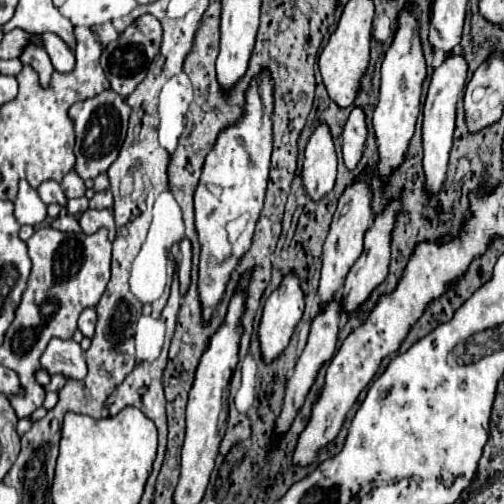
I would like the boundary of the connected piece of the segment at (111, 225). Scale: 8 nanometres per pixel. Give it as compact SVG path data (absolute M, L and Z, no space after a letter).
M85 210L79 218L79 224L85 234L93 234L99 228L109 230L109 240L115 238L115 222L113 222L113 212L107 210Z

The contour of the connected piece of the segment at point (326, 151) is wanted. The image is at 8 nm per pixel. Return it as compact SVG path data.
M321 124L313 132L309 144L305 146L301 180L307 196L319 202L327 192L333 190L335 174L337 174L337 154L333 148L329 128Z

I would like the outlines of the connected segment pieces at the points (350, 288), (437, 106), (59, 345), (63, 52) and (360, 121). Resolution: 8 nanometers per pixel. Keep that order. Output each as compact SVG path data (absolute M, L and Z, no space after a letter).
M393 200L393 202L383 210L383 214L379 214L379 216L375 218L373 228L365 234L365 250L363 250L361 258L355 262L355 266L349 270L347 280L345 280L345 286L343 286L343 290L341 290L341 312L345 312L345 314L355 312L355 310L371 296L371 292L387 278L391 230L393 230L393 224L395 224L395 218L397 218L399 210L401 210L401 202L399 202L399 200Z
M453 54L443 60L439 70L433 72L427 100L423 106L423 172L425 172L425 190L437 194L443 188L449 152L453 146L453 128L455 128L455 106L465 88L467 80L467 62L461 54Z
M53 338L41 356L41 368L47 374L63 374L65 378L83 380L87 376L87 364L83 350L75 340Z
M43 32L43 34L37 36L37 38L39 38L39 42L43 44L43 48L47 50L53 66L55 66L59 72L69 72L69 70L73 70L75 58L73 58L69 46L67 46L57 34Z
M353 108L351 116L345 124L345 132L343 132L343 160L345 166L349 170L355 170L357 162L363 156L363 148L365 148L365 138L367 138L367 126L365 126L365 114L361 108Z

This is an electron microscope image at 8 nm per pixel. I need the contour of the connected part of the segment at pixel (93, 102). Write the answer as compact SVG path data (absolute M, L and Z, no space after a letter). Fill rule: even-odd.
M103 90L95 98L89 98L85 102L77 102L71 106L69 116L75 122L75 138L77 138L75 140L75 156L77 156L75 172L83 180L89 180L101 172L107 172L107 168L113 164L127 134L129 112L131 108L113 90Z

